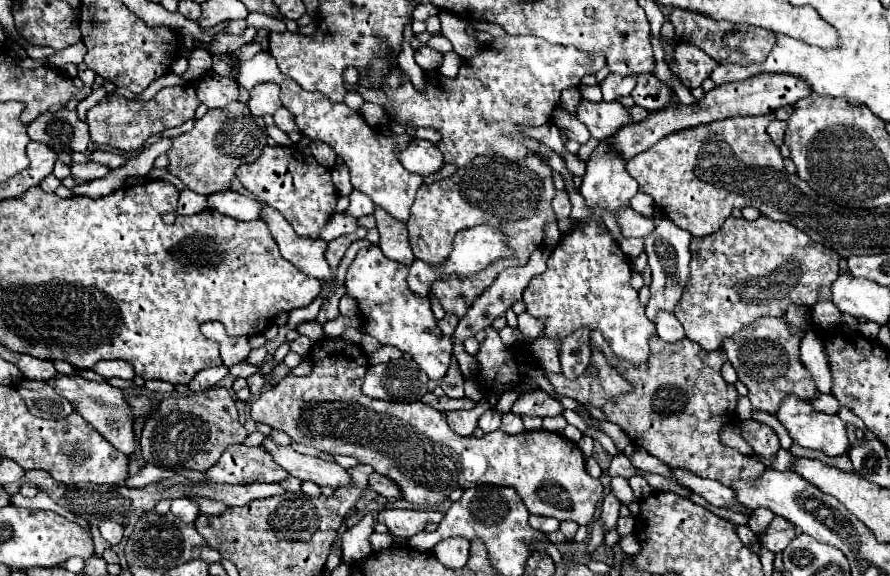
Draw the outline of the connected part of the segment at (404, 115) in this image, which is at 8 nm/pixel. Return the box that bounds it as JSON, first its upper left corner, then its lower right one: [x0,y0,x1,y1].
[383,36,605,166]

